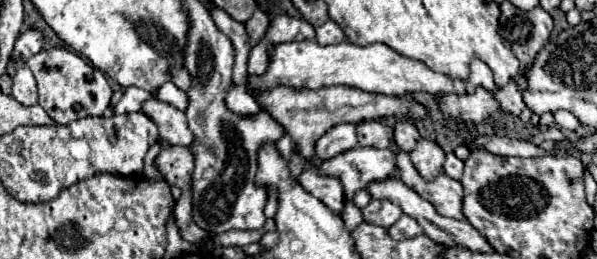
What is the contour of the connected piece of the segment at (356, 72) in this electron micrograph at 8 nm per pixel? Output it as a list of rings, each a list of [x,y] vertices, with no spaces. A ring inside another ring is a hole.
[[[314,40],[300,42],[282,42],[272,48],[270,62],[264,74],[248,76],[248,86],[254,92],[266,92],[274,86],[290,86],[296,90],[316,90],[324,86],[350,86],[364,92],[376,92],[386,96],[402,96],[406,92],[474,92],[476,86],[484,86],[486,90],[494,90],[494,80],[490,68],[482,60],[472,62],[472,74],[468,82],[450,80],[444,74],[432,72],[424,62],[410,60],[390,50],[384,44],[356,46],[350,42],[342,42],[336,46],[318,46]]]

